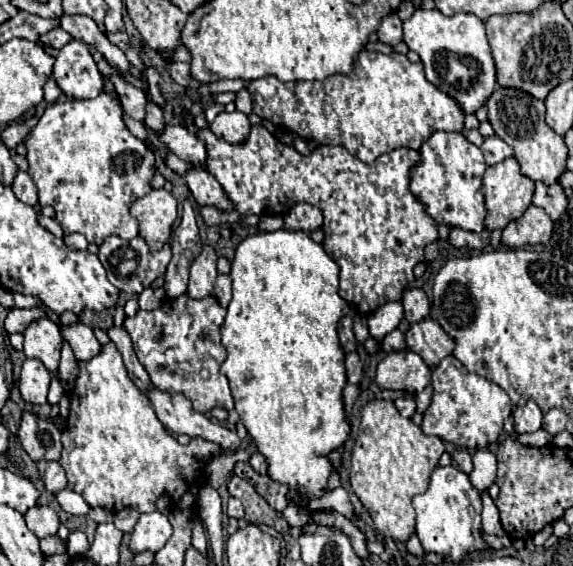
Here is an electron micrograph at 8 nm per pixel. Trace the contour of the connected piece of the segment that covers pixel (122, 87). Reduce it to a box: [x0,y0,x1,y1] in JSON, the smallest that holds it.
[105,74,147,120]

